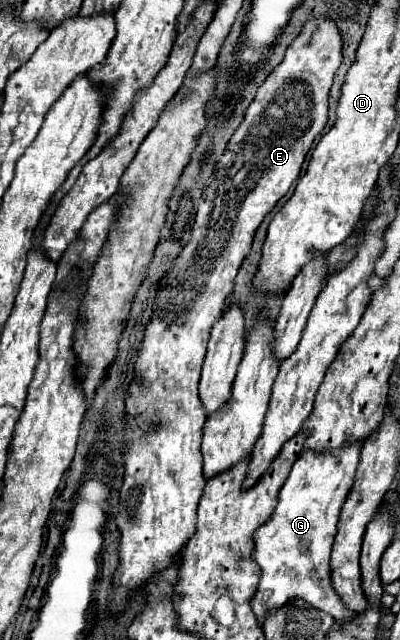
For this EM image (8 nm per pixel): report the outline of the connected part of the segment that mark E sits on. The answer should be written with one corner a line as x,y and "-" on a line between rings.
317,16
305,22
301,34
289,44
283,62
259,86
255,100
249,104
245,112
245,120
231,136
227,150
219,158
215,172
209,178
209,184
199,202
191,240
187,242
183,252
175,258
173,268
161,280
159,294
155,296
153,302
153,318
147,324
147,332
135,362
135,380
131,382
129,396
127,396
129,438
127,438
127,450
123,454
125,478
119,496
121,504
115,518
121,530
121,546
119,546
121,566
115,574
115,594
111,596
115,602
113,610
125,604
127,596
135,586
143,586
155,572
169,566
173,556
195,532
197,504
205,486
203,466
201,466
203,456
199,454
199,450
201,450
203,424
207,420
207,412
199,398
197,386
201,376
201,364
205,358
207,338
211,332
209,328
211,324
215,324
215,320
225,308
227,296
233,292
233,278
237,276
243,258
249,254
257,226
263,222
265,214
273,210
277,200
297,180
303,160
315,136
321,134
321,130
327,124
329,88
333,84
333,76
343,58
341,50
343,50
343,42
341,42
339,26
333,20

